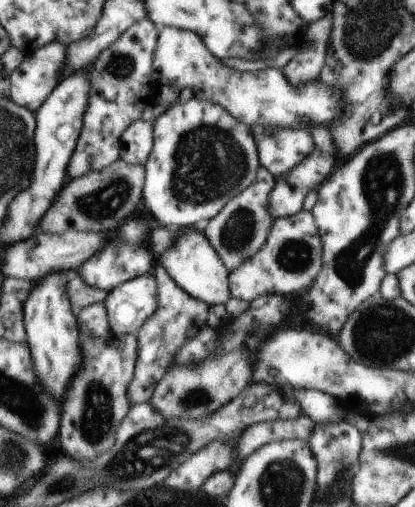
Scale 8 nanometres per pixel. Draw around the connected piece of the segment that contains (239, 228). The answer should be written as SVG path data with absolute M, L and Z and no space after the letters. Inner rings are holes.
M259 165L255 181L242 190L237 197L233 197L210 221L202 224L203 233L209 239L211 246L218 251L219 258L227 265L228 269L238 268L243 261L249 260L253 254L263 246L275 218L268 210L267 197L274 183L274 176L264 166Z

